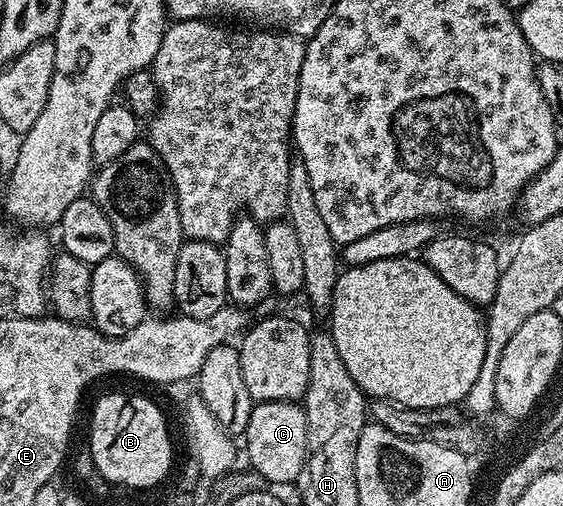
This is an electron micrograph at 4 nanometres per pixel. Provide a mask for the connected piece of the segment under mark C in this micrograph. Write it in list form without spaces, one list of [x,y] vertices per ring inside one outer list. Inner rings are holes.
[[[296,402],[256,403],[251,412],[251,420],[247,420],[243,441],[243,454],[249,457],[248,465],[262,474],[266,483],[296,483],[301,477],[305,456],[309,452],[304,409]]]

